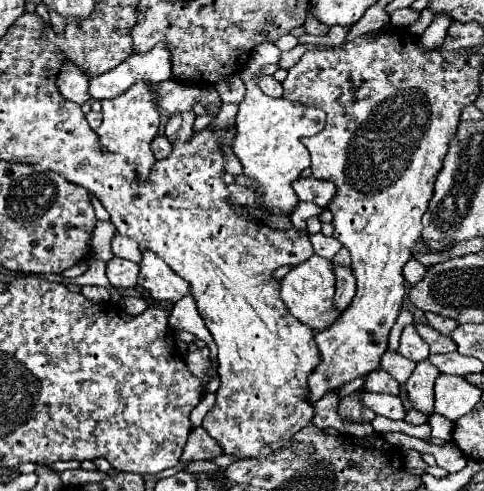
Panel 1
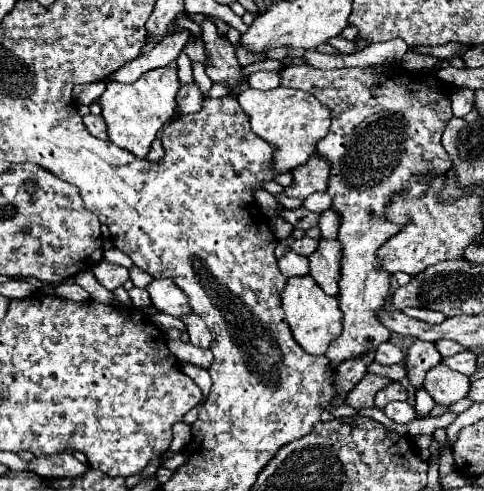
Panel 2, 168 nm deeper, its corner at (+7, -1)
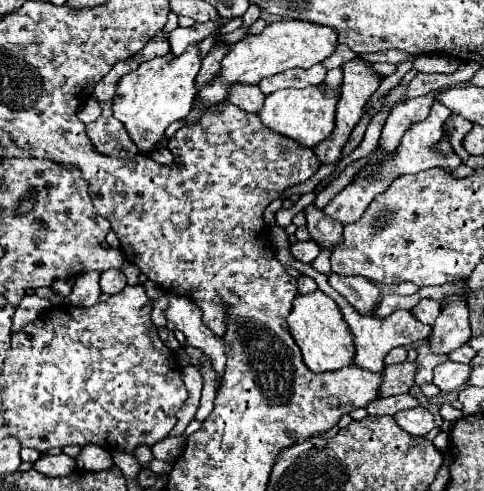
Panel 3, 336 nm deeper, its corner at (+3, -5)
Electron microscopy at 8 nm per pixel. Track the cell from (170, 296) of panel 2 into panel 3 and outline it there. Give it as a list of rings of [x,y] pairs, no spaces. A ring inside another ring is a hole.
[[[170,295],[170,307],[166,311],[166,319],[174,321],[176,329],[180,329],[186,335],[186,345],[200,349],[208,357],[210,367],[216,371],[216,389],[218,389],[222,383],[224,365],[226,365],[222,337],[216,337],[202,323],[202,315],[200,315],[196,303],[188,301],[186,297]]]

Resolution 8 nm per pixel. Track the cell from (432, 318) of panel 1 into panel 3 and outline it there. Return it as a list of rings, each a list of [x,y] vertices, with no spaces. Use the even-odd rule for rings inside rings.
[[[420,299],[420,303],[412,307],[412,315],[416,315],[416,319],[420,319],[422,323],[432,325],[440,315],[440,303],[434,299]]]

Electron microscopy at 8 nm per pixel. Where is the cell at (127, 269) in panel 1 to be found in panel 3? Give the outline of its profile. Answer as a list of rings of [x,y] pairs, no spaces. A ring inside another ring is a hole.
[[[120,269],[102,271],[102,275],[100,275],[102,293],[114,295],[114,293],[120,293],[124,287],[126,287],[126,277],[124,277],[124,273]]]

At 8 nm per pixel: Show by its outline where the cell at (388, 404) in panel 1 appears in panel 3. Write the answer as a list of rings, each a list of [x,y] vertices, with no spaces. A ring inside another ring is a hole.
[[[422,407],[400,411],[394,415],[394,419],[410,435],[426,435],[430,429],[434,429],[432,413],[422,409]]]

